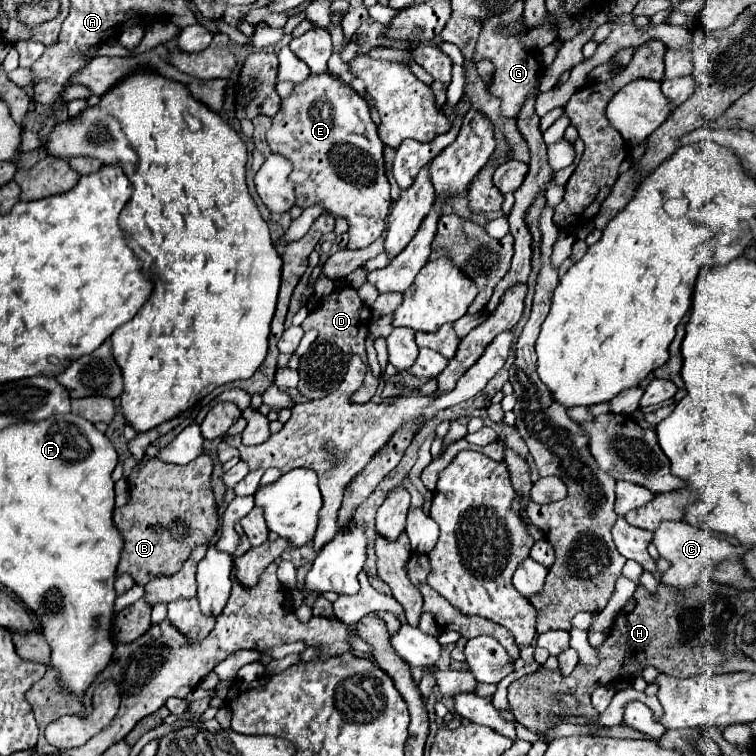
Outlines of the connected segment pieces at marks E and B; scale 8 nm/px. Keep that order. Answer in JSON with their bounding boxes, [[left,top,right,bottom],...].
[[266,73,392,249],[114,455,216,583]]

